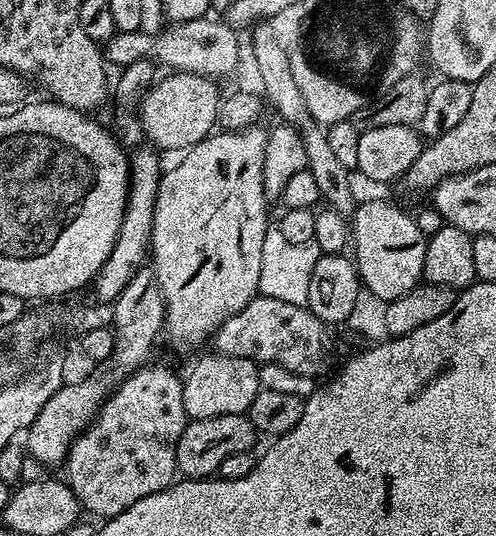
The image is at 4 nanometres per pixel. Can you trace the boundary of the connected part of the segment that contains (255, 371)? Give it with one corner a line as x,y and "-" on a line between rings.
221,354
204,356
183,377
182,406
189,420
209,420
219,416
242,416
261,390
260,369
252,360

